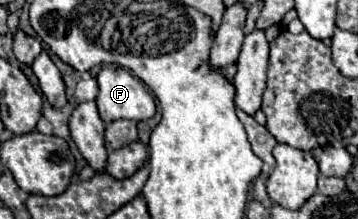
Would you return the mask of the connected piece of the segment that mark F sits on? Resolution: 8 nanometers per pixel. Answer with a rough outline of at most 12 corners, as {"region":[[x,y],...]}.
{"region":[[123,67],[97,75],[97,107],[105,123],[145,121],[155,99]]}

